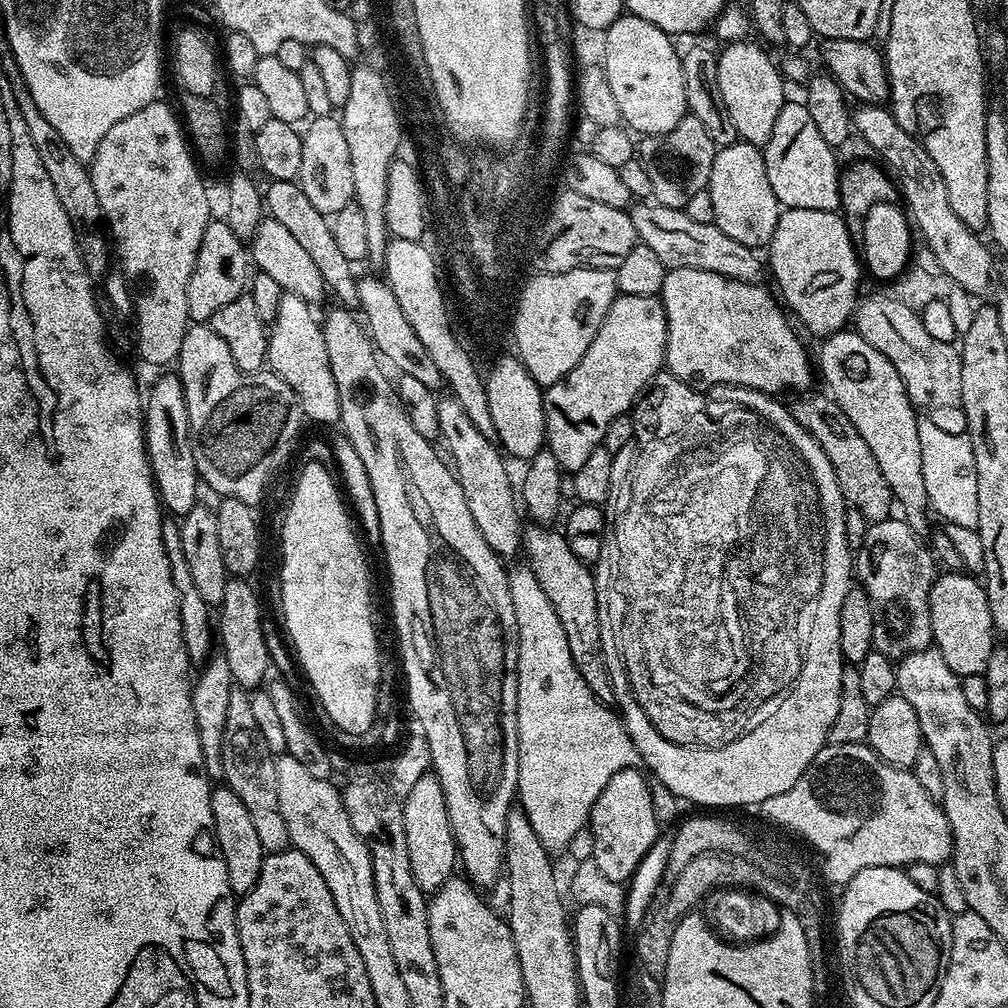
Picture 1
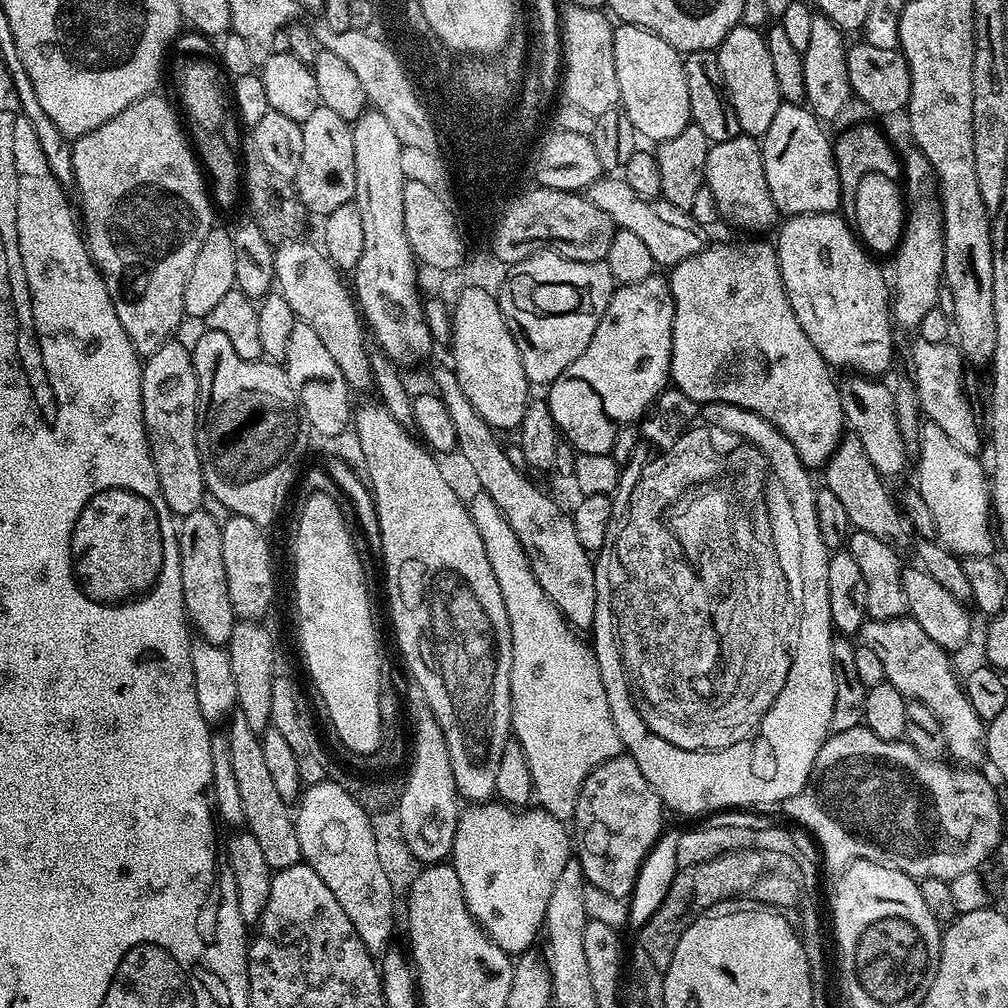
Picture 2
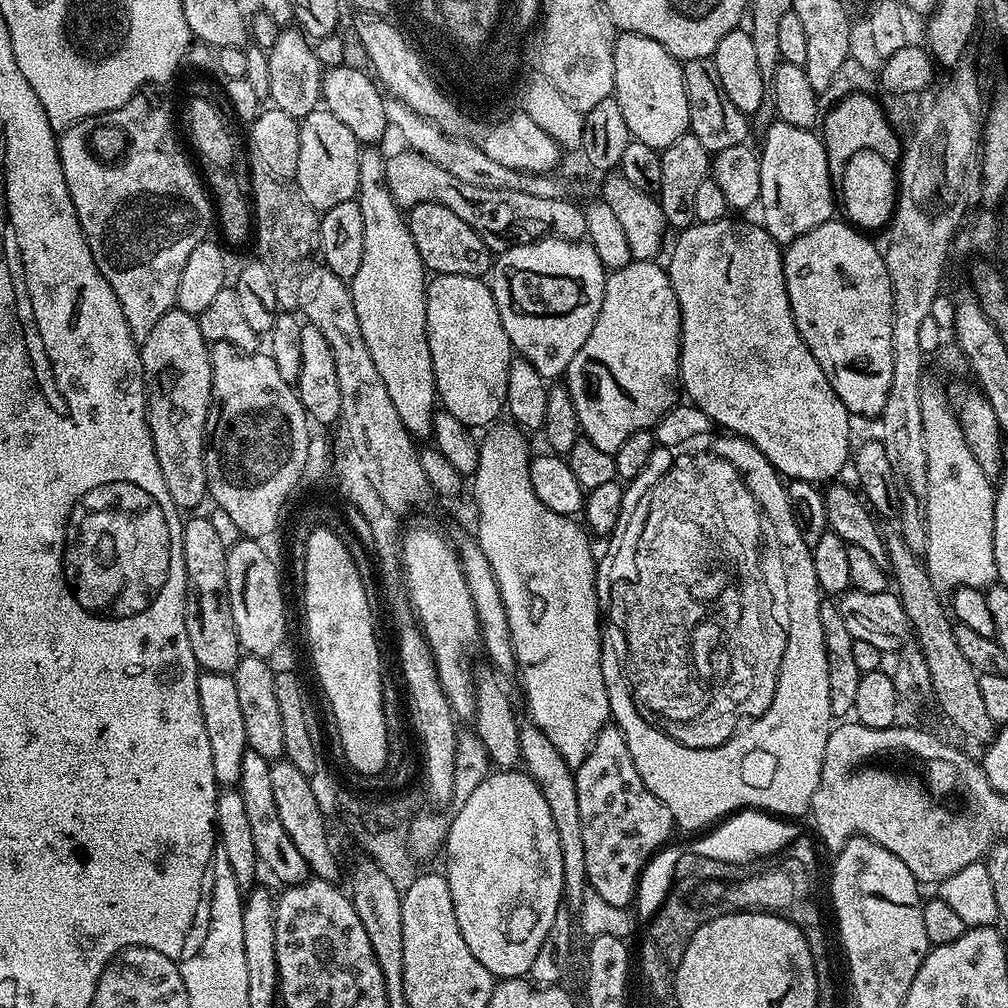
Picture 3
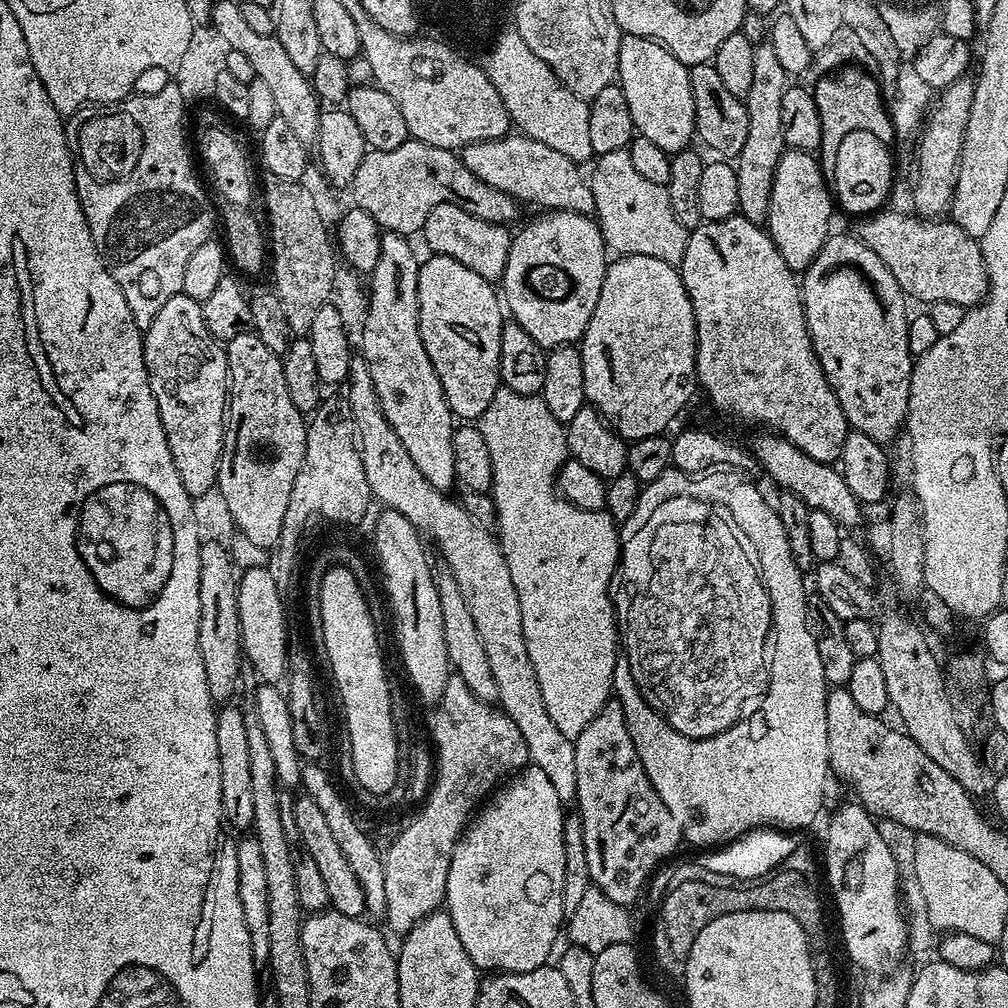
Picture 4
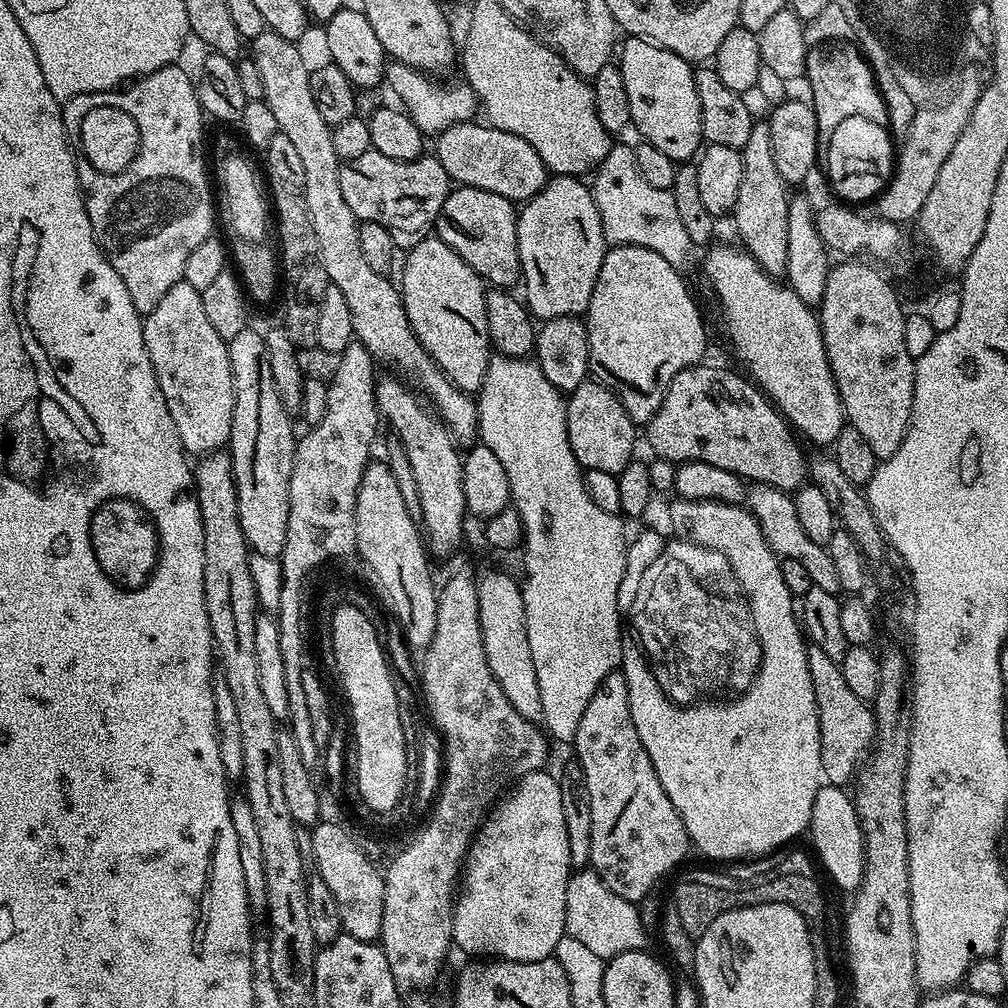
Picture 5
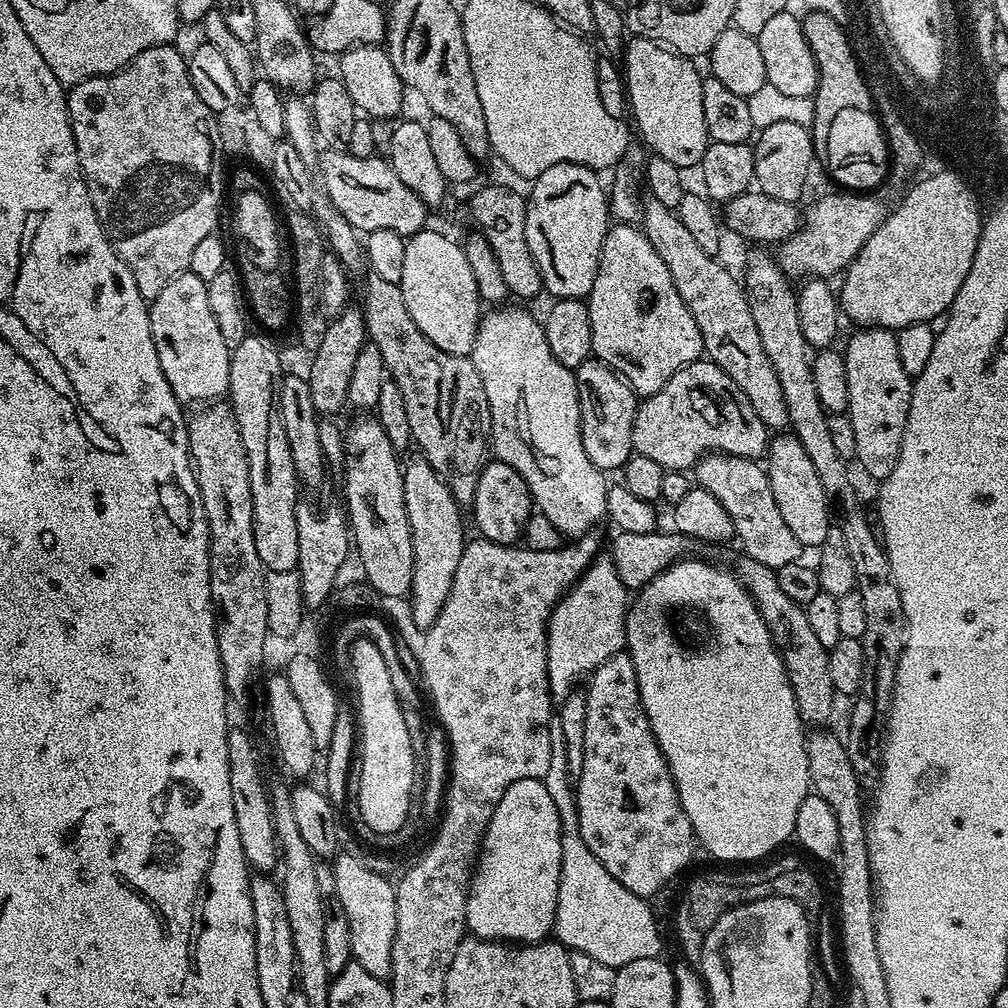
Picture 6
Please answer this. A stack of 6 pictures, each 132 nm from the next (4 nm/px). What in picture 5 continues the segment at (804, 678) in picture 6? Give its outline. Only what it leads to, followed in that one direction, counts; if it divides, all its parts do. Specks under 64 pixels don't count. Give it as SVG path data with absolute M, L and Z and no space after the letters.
M809 647L808 665L810 666L810 682L814 682L814 702L818 706L818 722L820 723L820 770L823 779L829 784L844 786L855 777L862 761L867 757L873 740L876 739L876 721L872 709L862 698L851 692L846 678L842 678L842 670L834 658L826 658L825 652Z

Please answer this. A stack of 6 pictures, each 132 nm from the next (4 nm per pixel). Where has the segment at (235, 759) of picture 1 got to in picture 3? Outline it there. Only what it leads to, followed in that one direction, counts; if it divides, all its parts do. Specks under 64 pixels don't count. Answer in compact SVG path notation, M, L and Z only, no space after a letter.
M249 750L242 758L242 774L238 791L242 794L242 803L246 806L246 815L250 821L250 830L254 830L254 850L258 850L261 865L276 864L276 876L281 885L305 884L310 879L306 858L298 854L286 826L278 818L278 805L274 803L274 790L270 786L272 764L262 754Z

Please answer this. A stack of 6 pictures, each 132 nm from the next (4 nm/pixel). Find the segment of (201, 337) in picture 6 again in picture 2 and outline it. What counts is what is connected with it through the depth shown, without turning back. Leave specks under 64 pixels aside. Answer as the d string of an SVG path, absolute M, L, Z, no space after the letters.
M176 338L168 340L153 356L147 357L143 361L140 377L144 429L148 432L148 445L162 498L166 498L166 506L172 511L173 517L183 518L186 514L201 511L206 489L196 445L196 367L192 365L189 345L179 344L178 341Z

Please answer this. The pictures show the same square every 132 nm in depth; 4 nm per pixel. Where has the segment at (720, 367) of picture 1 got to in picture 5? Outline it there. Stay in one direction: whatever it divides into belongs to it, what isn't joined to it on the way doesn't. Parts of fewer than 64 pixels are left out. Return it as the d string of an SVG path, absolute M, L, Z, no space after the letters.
M718 244L705 251L709 252L704 256L704 276L712 283L737 358L748 367L747 375L756 387L805 441L813 440L816 446L835 445L846 421L842 398L830 370L819 315L787 283L767 276L743 247Z

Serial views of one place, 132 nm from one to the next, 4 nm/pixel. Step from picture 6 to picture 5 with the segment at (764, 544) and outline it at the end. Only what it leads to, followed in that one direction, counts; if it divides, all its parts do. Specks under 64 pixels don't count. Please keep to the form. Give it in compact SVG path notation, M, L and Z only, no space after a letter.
M752 484L746 492L746 507L753 518L760 523L762 534L770 546L770 550L785 560L799 562L806 574L810 574L813 588L830 590L834 593L841 591L838 573L834 570L834 562L830 558L827 547L813 542L802 530L802 522L798 522L798 510L795 499L789 493L778 490L769 484Z

